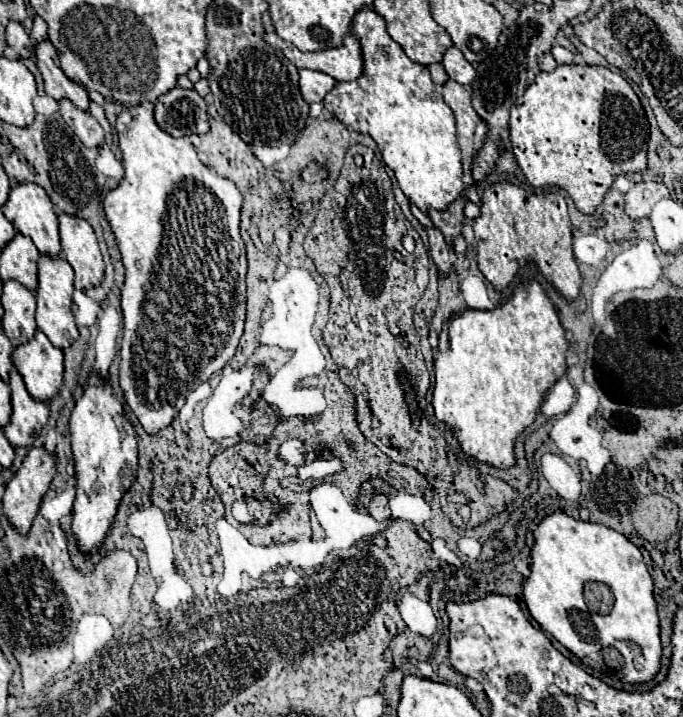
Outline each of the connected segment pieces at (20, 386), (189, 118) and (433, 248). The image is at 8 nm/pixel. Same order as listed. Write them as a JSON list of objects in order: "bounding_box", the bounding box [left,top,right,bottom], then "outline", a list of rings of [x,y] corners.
[{"bounding_box":[2,368,50,448],"outline":[[[12,368],[8,384],[12,390],[12,416],[2,430],[4,430],[4,434],[12,446],[30,448],[32,442],[36,440],[38,432],[42,430],[42,426],[48,420],[48,414],[50,414],[48,404],[36,402],[28,394],[24,380],[20,378],[16,368]]]},{"bounding_box":[154,88,208,138],"outline":[[[172,88],[168,94],[162,94],[156,102],[156,108],[154,108],[154,118],[158,122],[158,126],[162,130],[166,130],[168,134],[180,138],[180,136],[190,136],[190,134],[202,134],[208,130],[208,112],[206,112],[206,100],[192,88],[192,90],[186,90],[186,88]]]},{"bounding_box":[424,226,452,274],"outline":[[[434,226],[432,228],[424,228],[424,230],[428,234],[430,254],[432,254],[434,264],[438,266],[438,272],[448,274],[450,268],[452,268],[452,258],[450,258],[450,250],[448,250],[448,244],[446,244],[444,234],[440,234],[440,230],[436,230]]]}]

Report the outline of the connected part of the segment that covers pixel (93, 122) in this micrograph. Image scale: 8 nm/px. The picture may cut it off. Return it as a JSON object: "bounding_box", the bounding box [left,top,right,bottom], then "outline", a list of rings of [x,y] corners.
{"bounding_box":[60,98,104,146],"outline":[[[68,98],[60,100],[60,114],[64,122],[74,130],[74,134],[86,144],[86,146],[102,146],[104,144],[104,130],[98,124],[98,120],[76,106],[68,102]]]}

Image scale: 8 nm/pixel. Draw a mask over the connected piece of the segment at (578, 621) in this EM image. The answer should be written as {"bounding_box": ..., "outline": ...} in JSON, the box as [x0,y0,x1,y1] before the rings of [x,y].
{"bounding_box":[522,512,662,684],"outline":[[[554,512],[546,516],[534,530],[534,544],[530,550],[530,558],[532,558],[530,576],[524,580],[522,590],[528,612],[542,626],[542,630],[554,636],[564,648],[568,648],[576,658],[580,658],[586,666],[592,668],[604,668],[606,662],[602,658],[602,650],[616,648],[624,658],[622,668],[618,670],[624,674],[624,682],[640,684],[656,676],[662,656],[656,600],[652,594],[652,578],[636,544],[632,544],[624,534],[604,524],[574,520],[564,512]]]}

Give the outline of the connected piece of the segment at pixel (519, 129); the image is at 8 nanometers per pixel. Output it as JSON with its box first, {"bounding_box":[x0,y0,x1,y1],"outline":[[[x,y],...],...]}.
{"bounding_box":[510,64,650,214],"outline":[[[564,64],[556,66],[554,72],[540,72],[514,102],[510,114],[510,144],[526,180],[534,188],[550,184],[564,188],[582,214],[594,214],[616,176],[646,170],[648,136],[650,124],[636,92],[618,72],[604,66]]]}

